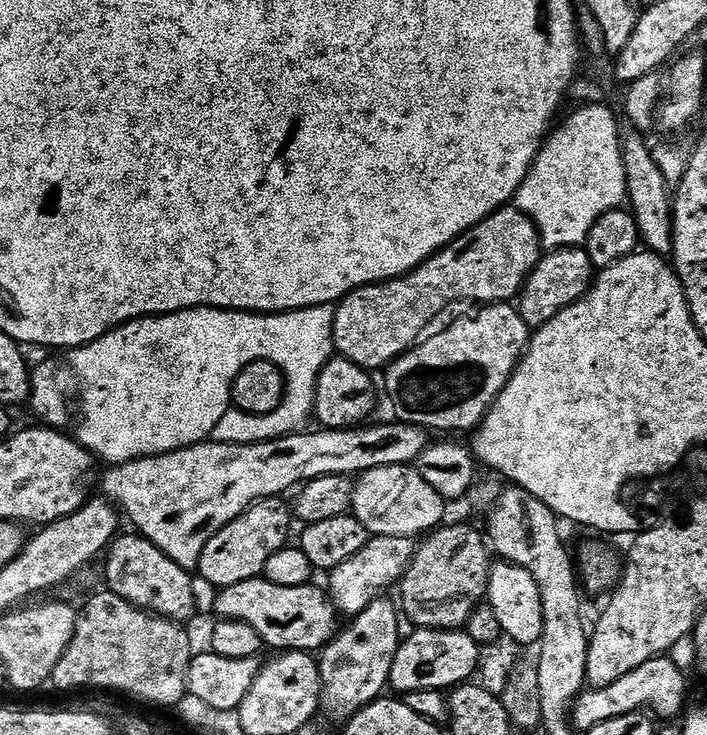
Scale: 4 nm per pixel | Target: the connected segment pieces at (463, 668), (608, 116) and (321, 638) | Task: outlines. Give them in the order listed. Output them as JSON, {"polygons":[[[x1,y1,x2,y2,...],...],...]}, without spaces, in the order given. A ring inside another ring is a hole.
{"polygons":[[[416,628,412,633,405,635,400,642,400,649,394,658,394,667,390,670,390,688,393,693,407,694,409,692,425,692,426,690,451,690,461,684,469,683,477,675,480,667,480,653,481,645,474,642,474,638,468,636,467,631,464,630,449,630,446,628]],[[592,104,589,108,578,109,561,128,553,127,551,129,550,135,545,139,544,143,540,145,540,152,536,155,532,169,526,174,522,186,518,186,514,197,514,207,532,219,540,235,540,243,545,249,579,248,586,242,586,238,590,234,590,229,594,226,594,222,598,222,598,218,602,218,602,214,621,207,621,205,625,203,627,195,626,170,623,168,623,150,620,149,618,117,616,118,615,114,612,113,606,105]],[[257,578,238,582,238,586,226,586,219,589,216,595,216,612,220,620,237,620,246,622,246,626,254,626,258,634,264,640,269,649,277,648,277,653,286,652,306,652,316,654,323,649,324,645,330,643,332,639,341,631,341,613,338,605,331,595,319,583,313,582,302,586,274,586,274,582]]]}

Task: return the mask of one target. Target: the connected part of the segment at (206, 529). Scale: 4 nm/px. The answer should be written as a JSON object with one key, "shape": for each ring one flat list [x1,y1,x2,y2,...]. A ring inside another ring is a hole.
{"shape":[[373,423,371,426,357,426,351,430,304,430,299,434,292,434,296,436,280,434,261,444,205,442,195,444,193,448,183,448,161,456,144,456,141,460,131,460,119,466,109,467,104,476,103,495,120,509,127,523,129,520,136,527,133,529,145,540,161,548,170,559,178,562,178,566,196,570,199,569,200,555,206,542,210,542,210,538,214,538,218,530,234,522,234,518,238,518,257,502,283,497,287,488,295,489,314,478,351,477,353,474,369,472,382,466,415,465,416,459,429,443,429,433,416,424,391,423]]}

